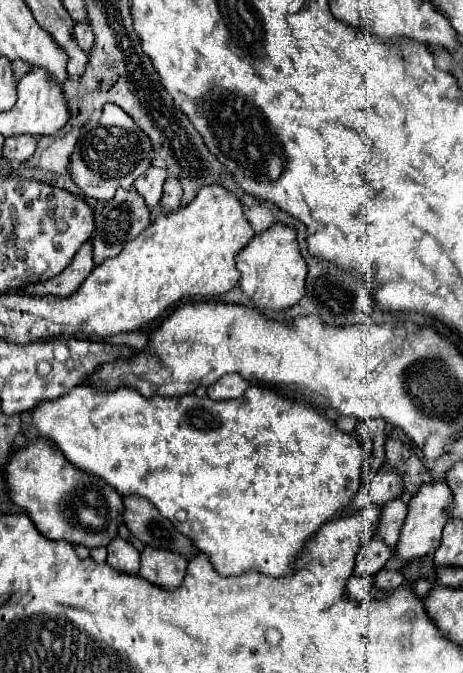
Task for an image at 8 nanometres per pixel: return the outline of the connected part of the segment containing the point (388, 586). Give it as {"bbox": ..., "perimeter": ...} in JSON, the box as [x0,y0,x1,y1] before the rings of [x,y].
{"bbox":[374,568,402,592],"perimeter":[[[382,568],[376,576],[374,576],[374,582],[380,590],[386,590],[386,592],[392,592],[396,590],[400,584],[402,584],[402,574],[398,570],[388,570],[388,568]]]}

